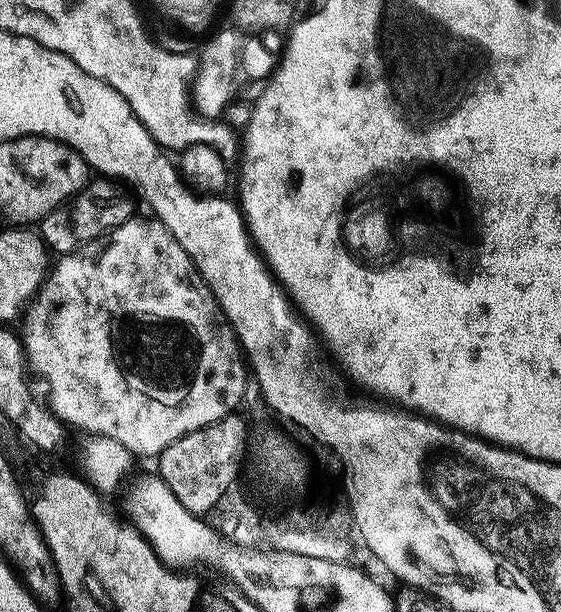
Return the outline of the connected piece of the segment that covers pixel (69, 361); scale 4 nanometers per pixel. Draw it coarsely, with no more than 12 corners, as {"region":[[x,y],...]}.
{"region":[[134,217],[52,264],[23,355],[133,457],[234,414],[247,363]]}

